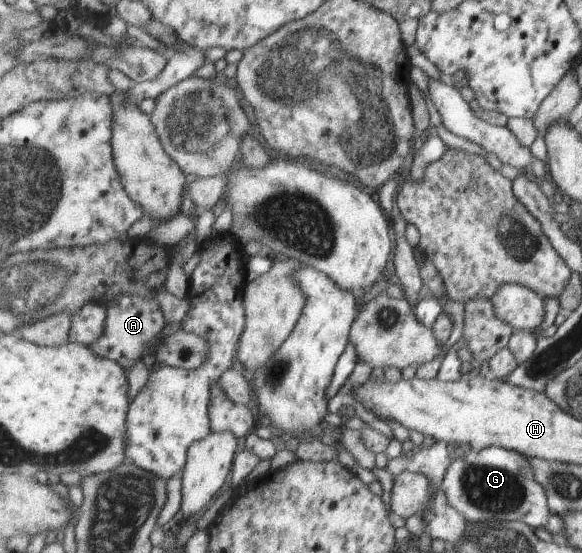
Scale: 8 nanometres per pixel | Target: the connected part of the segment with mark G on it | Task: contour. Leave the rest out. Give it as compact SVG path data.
M466 446L463 448L465 455L453 459L441 487L449 499L449 505L453 505L465 517L468 524L496 520L503 523L524 522L533 529L547 529L549 517L552 515L548 503L548 493L541 487L541 483L537 483L537 479L533 475L533 467L529 467L531 463L529 463L529 459L525 459L525 454L521 454L519 451L509 451L500 446L492 446L482 451L471 448L469 453L467 453Z

